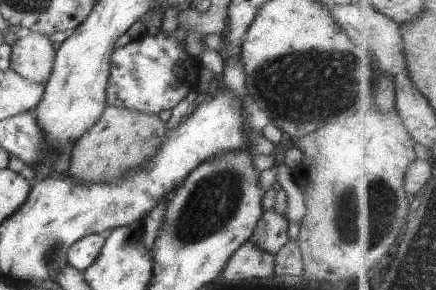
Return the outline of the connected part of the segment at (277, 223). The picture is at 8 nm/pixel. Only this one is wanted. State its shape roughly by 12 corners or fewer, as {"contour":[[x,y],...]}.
{"contour":[[263,212],[248,241],[275,255],[289,241],[289,220]]}

